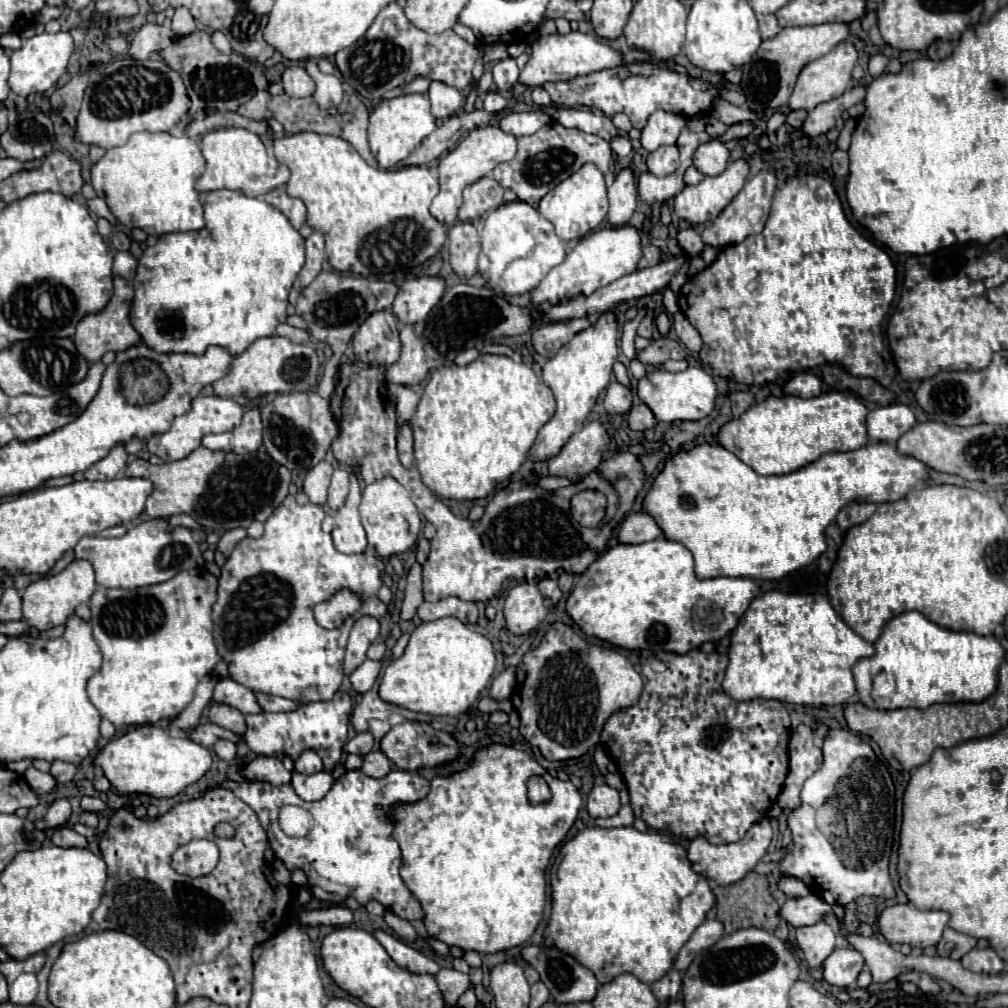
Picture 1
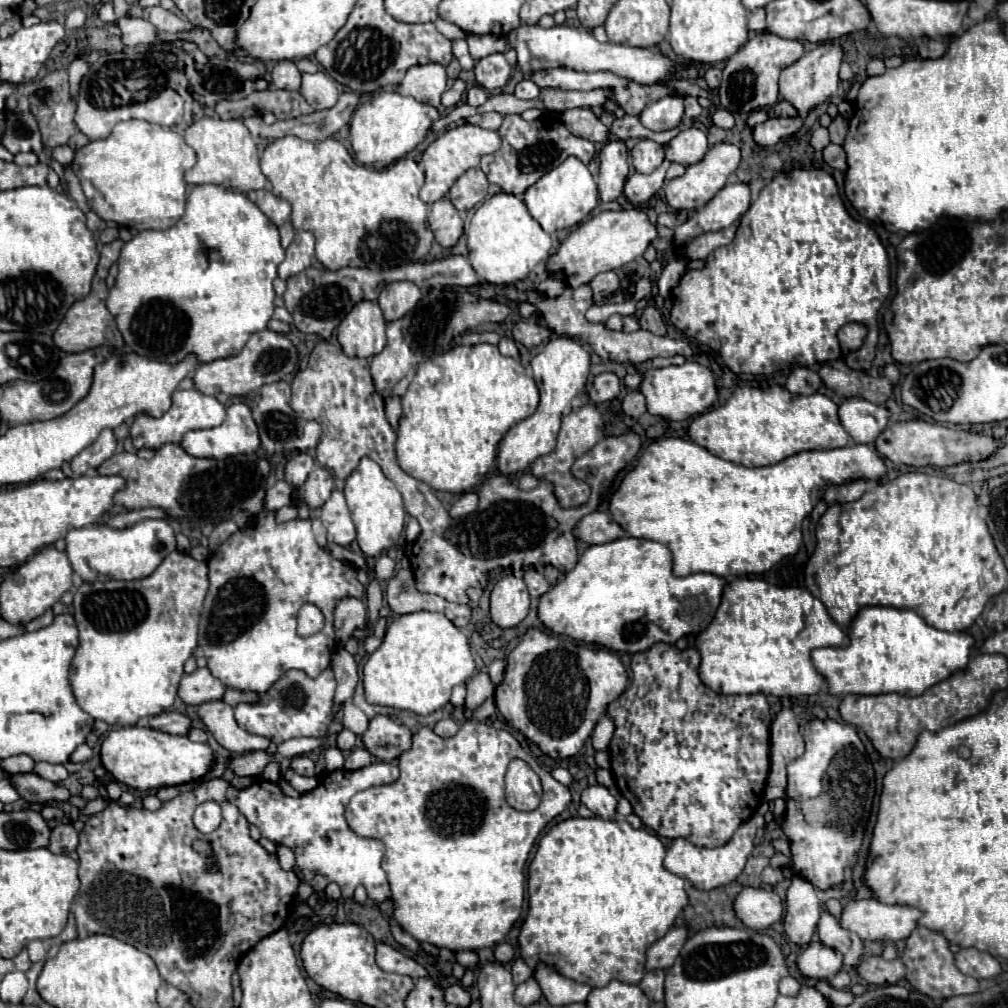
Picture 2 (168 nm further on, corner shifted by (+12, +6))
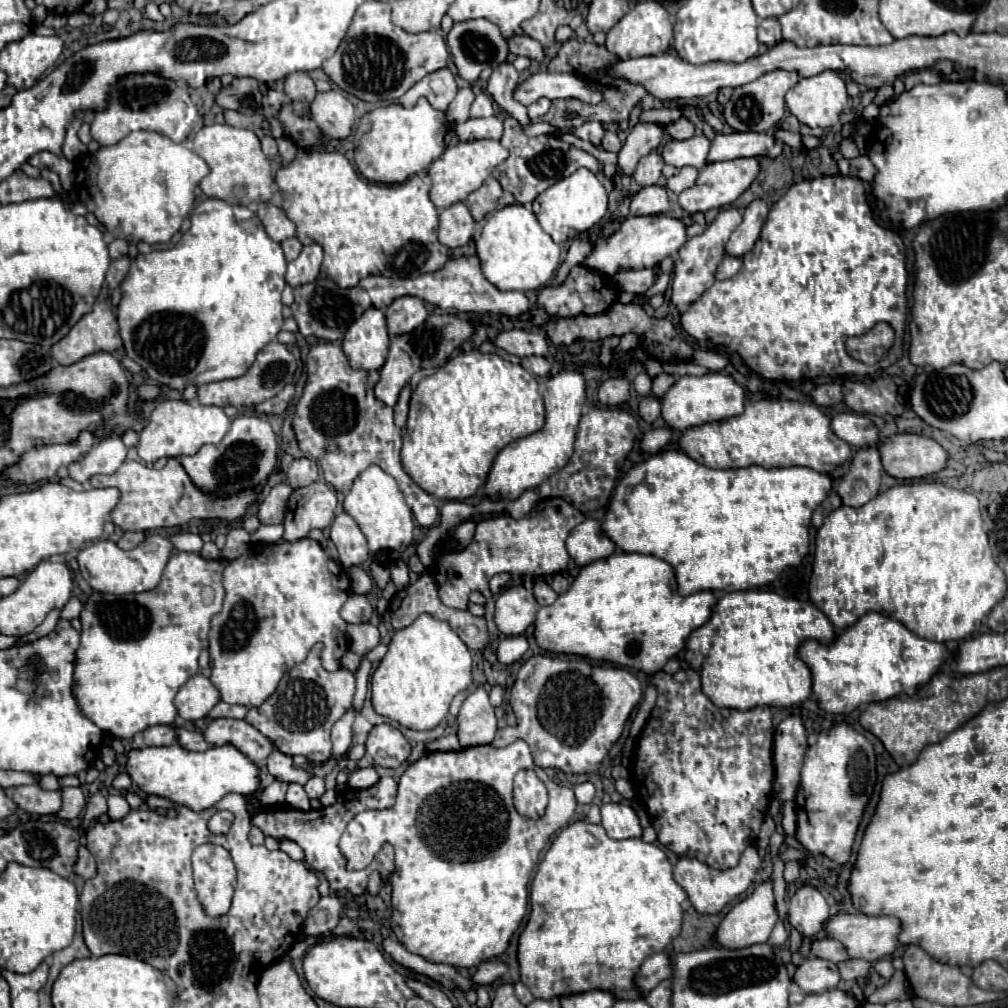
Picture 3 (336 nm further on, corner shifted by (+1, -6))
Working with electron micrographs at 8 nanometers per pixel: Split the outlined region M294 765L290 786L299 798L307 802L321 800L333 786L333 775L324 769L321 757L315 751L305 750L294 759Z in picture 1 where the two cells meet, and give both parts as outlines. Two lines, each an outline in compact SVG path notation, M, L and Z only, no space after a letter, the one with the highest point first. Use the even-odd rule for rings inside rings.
M305 750L305 752L301 753L297 759L294 759L294 765L294 771L300 772L301 774L316 774L324 770L321 757L313 750Z
M328 770L316 774L301 774L293 771L290 786L297 796L307 802L318 801L329 792L334 784L333 775Z

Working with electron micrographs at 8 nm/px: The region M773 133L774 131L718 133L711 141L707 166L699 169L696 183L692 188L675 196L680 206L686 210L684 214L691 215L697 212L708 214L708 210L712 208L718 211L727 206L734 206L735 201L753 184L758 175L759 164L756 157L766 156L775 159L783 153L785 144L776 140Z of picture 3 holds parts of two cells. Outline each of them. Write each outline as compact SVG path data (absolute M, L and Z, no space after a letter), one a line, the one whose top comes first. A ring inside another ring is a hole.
M774 131L718 133L711 141L707 163L757 156L772 159L780 157L785 144L776 140L773 133Z
M756 157L707 163L707 166L699 169L696 183L692 188L682 191L680 195L675 196L675 199L686 210L684 213L686 215L697 212L708 214L708 210L712 210L712 208L716 208L714 211L718 211L727 206L734 206L735 201L753 184L758 171L759 164Z

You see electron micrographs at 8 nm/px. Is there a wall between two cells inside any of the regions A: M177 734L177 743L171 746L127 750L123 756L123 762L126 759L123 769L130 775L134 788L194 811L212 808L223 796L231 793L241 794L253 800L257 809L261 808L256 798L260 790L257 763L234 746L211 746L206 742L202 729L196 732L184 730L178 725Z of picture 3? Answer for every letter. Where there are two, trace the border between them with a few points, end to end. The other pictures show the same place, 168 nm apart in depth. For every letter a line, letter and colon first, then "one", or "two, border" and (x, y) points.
A: two, border (176, 743), (190, 751), (203, 751), (211, 746)

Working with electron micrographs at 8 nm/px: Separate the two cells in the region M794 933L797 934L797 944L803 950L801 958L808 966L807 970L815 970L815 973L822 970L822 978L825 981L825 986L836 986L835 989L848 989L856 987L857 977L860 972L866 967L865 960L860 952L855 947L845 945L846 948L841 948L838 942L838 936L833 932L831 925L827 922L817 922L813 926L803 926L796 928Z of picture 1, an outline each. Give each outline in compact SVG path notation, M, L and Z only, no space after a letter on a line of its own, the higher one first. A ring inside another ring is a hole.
M817 922L813 926L803 926L796 928L794 933L797 934L797 944L803 950L801 958L808 966L807 970L819 972L824 966L827 957L833 953L838 942L838 936L833 932L831 925L827 922Z
M836 946L833 953L827 957L822 967L822 978L825 986L836 986L835 989L856 987L857 977L866 967L865 960L855 947Z

